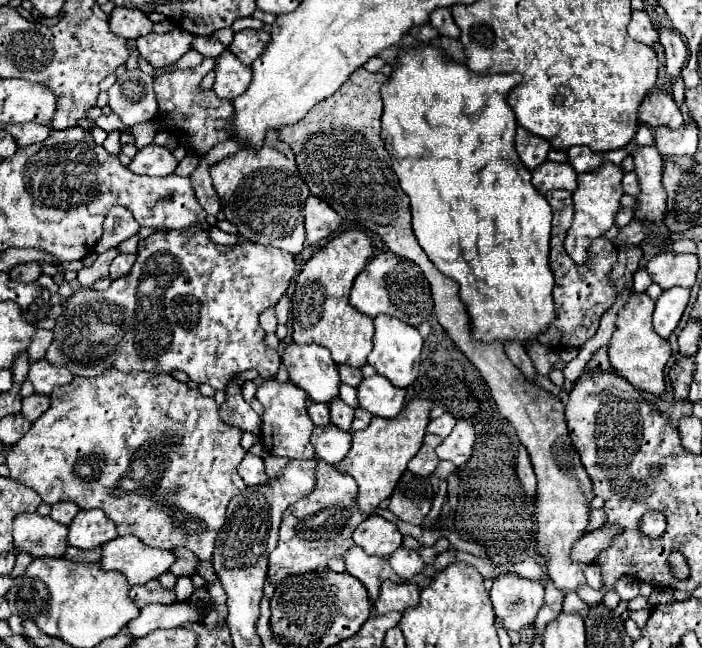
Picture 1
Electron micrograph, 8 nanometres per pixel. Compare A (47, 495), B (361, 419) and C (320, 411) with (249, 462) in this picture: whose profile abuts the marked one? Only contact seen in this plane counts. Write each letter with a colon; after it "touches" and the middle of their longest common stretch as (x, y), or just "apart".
A: touches (238, 472)
B: apart
C: apart

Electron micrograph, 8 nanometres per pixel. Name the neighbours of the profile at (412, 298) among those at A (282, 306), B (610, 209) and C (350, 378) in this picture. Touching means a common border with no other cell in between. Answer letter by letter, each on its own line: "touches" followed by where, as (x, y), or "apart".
A: apart
B: apart
C: apart

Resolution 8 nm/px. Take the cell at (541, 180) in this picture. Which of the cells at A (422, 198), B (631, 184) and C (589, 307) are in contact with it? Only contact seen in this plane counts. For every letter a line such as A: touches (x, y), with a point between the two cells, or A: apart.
A: touches (534, 186)
B: apart
C: touches (559, 189)

